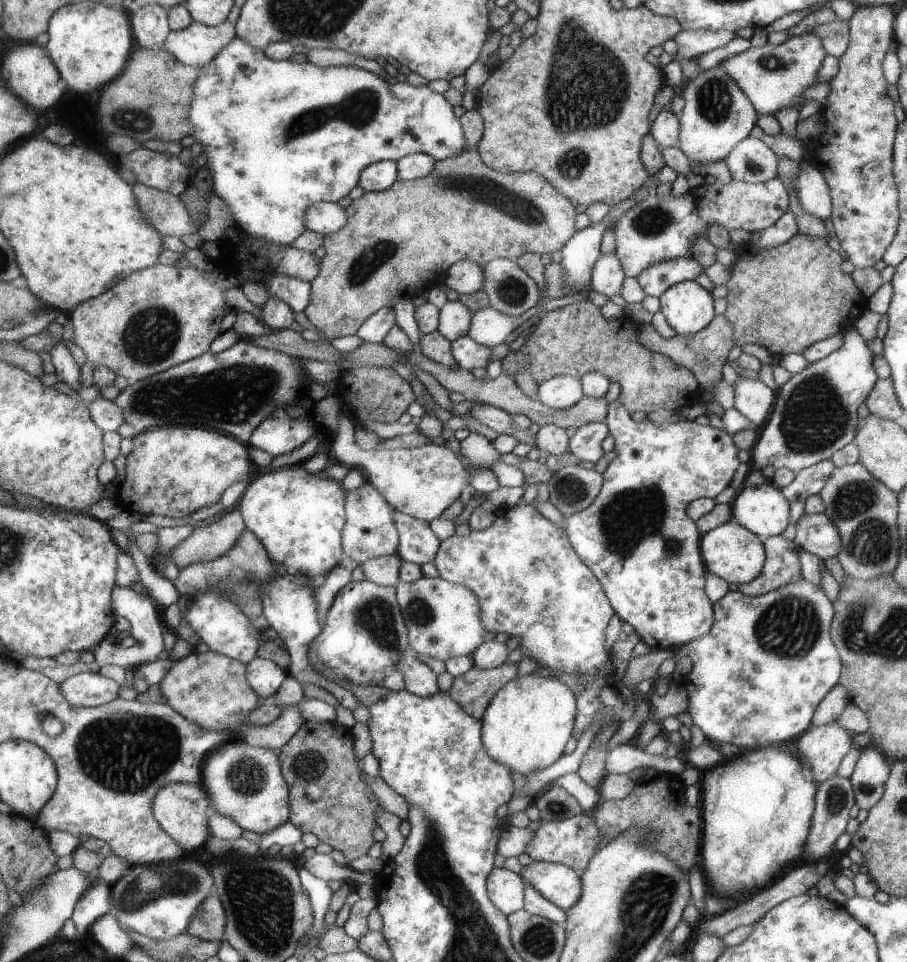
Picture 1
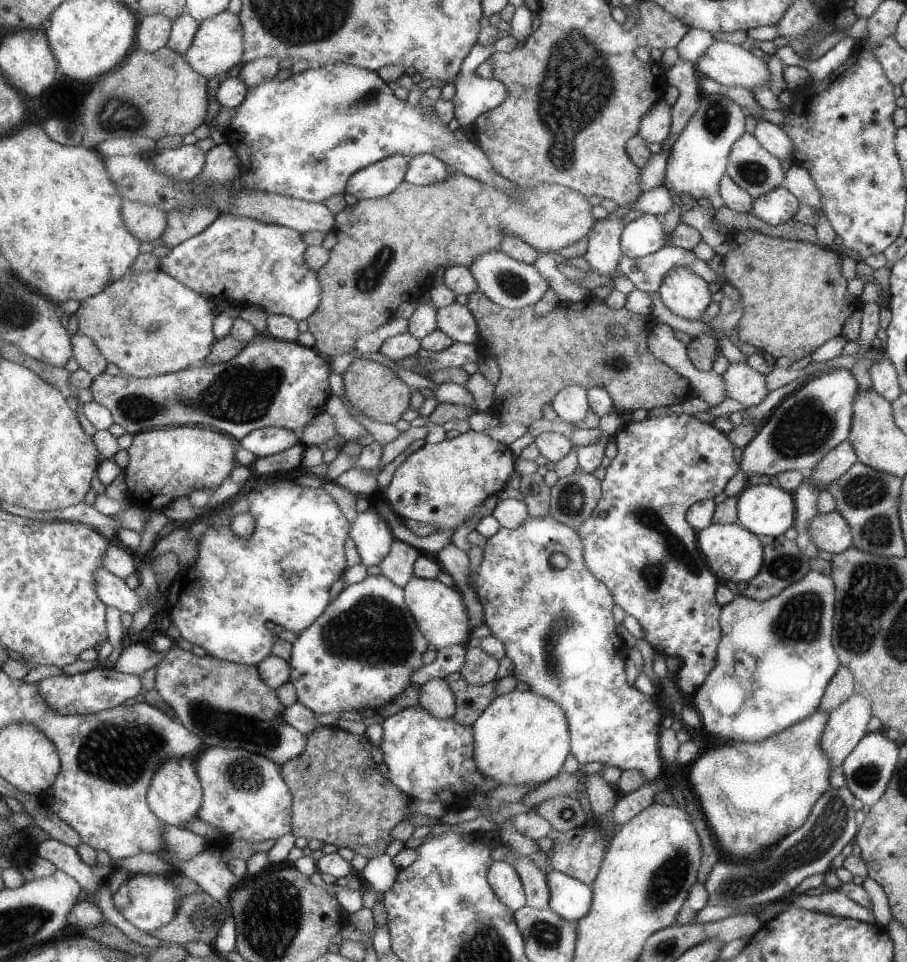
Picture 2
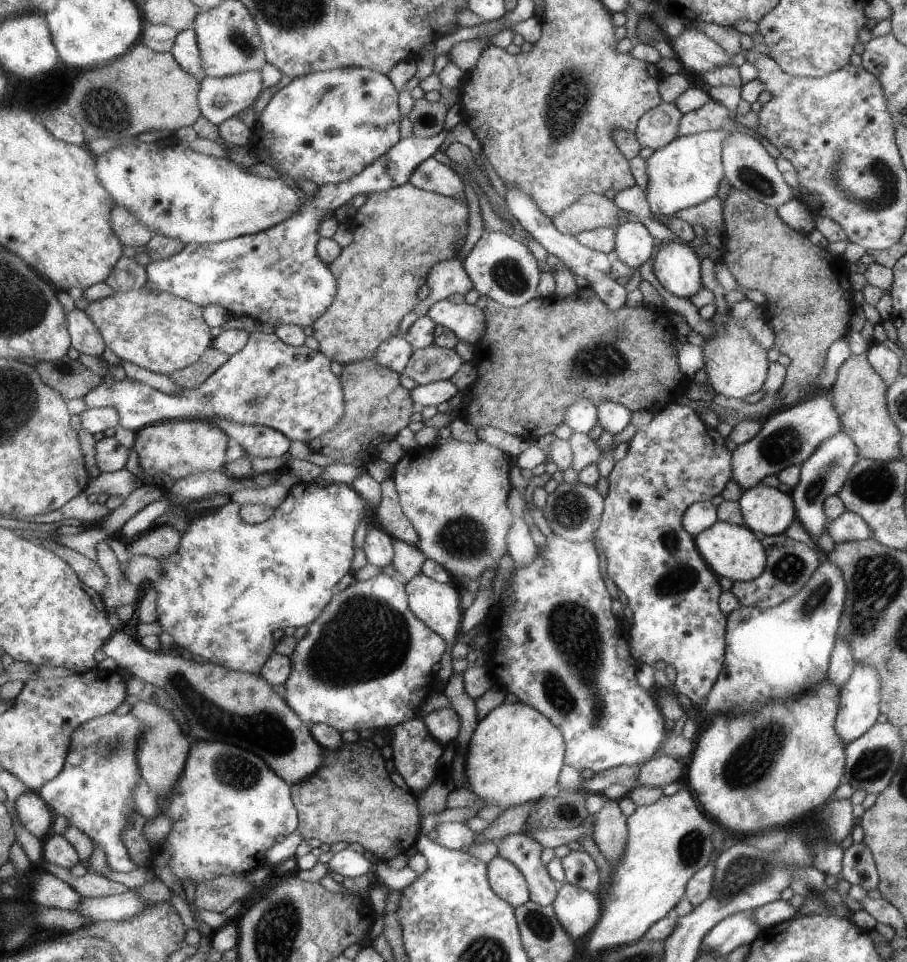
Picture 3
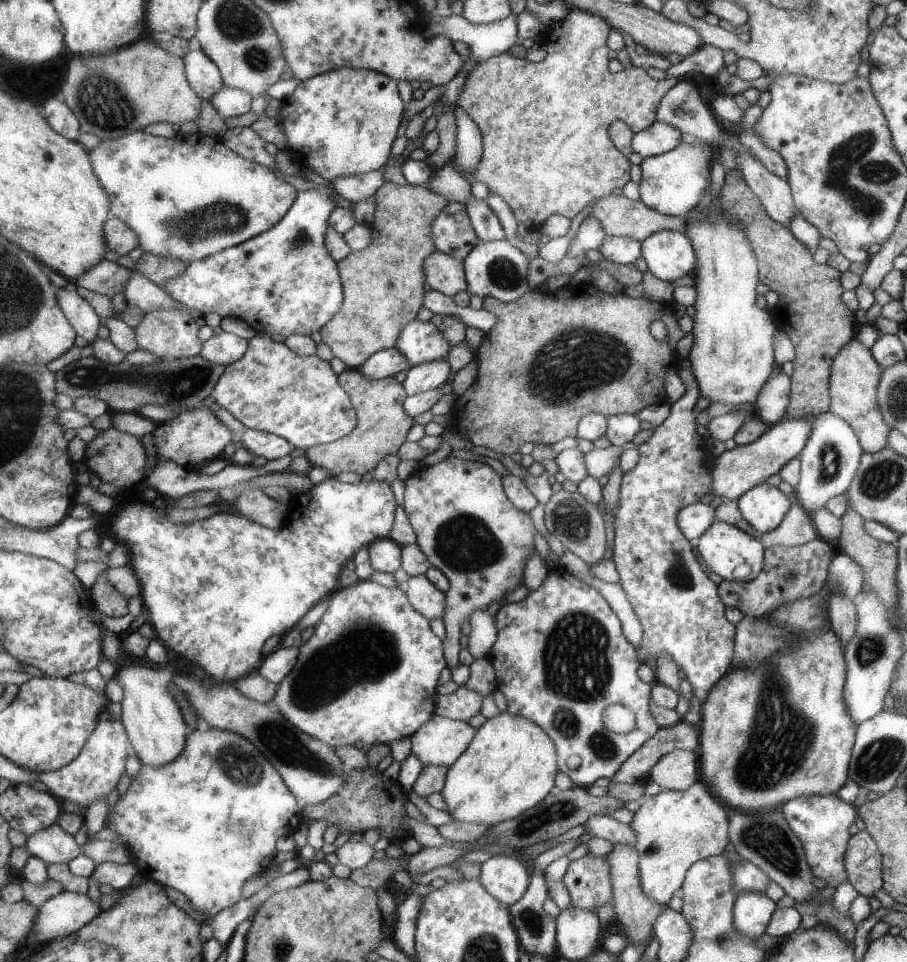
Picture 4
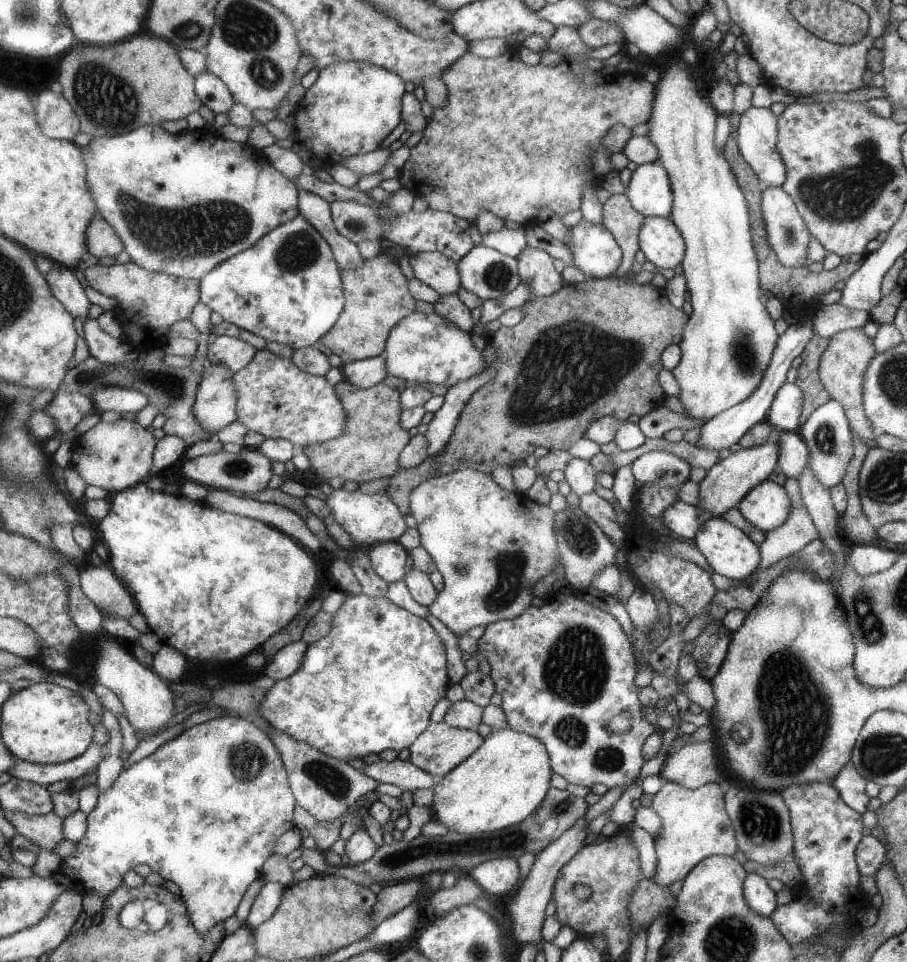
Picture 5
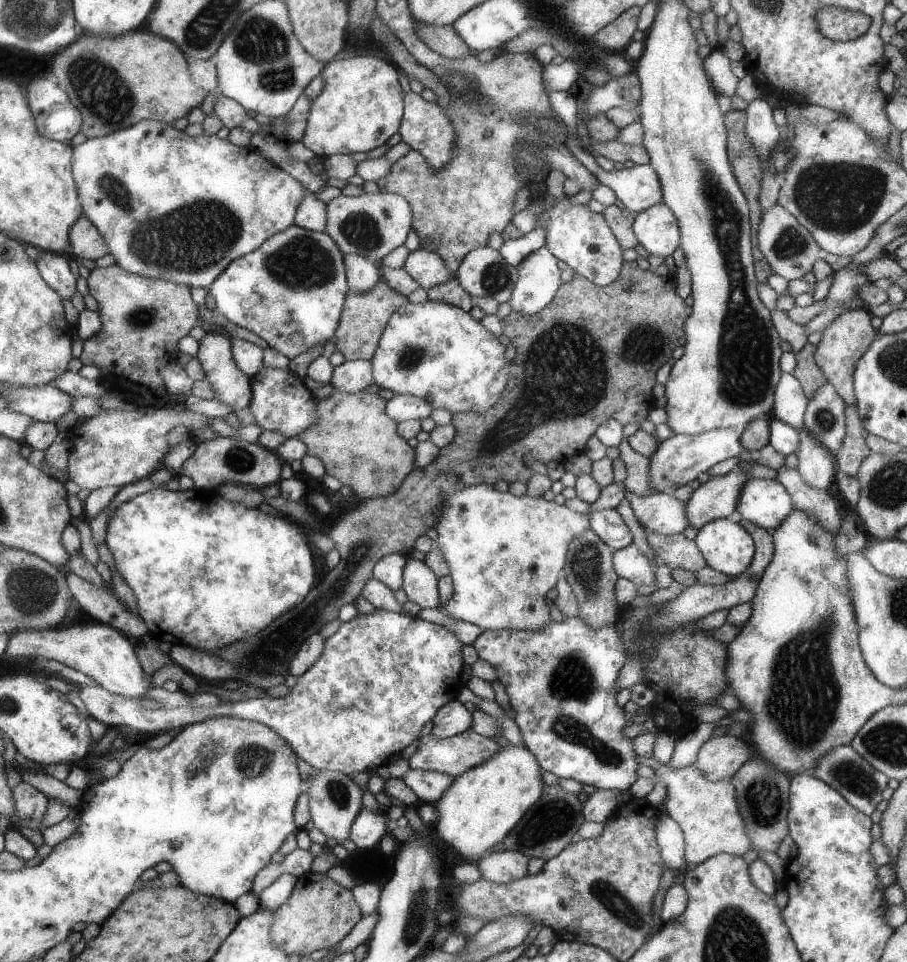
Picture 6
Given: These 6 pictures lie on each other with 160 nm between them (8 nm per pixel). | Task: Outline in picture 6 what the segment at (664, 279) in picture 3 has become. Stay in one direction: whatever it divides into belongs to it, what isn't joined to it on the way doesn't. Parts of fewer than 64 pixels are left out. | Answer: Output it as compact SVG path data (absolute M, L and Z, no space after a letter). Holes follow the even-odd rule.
M662 200L638 212L632 229L638 244L649 255L665 258L680 246L680 223Z

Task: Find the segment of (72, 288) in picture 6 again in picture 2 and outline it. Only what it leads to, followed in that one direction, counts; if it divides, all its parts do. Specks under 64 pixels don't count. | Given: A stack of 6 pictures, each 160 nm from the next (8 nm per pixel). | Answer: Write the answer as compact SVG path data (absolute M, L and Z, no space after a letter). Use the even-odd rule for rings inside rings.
M80 330L72 336L74 344L74 358L83 369L87 370L93 378L105 372L107 368L107 358L101 352L100 346L89 338L89 335L83 334Z

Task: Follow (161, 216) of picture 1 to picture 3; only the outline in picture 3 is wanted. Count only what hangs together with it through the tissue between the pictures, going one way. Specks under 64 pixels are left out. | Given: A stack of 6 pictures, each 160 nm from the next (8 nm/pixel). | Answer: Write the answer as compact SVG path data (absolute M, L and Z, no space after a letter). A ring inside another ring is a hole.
M116 204L111 216L112 228L123 240L123 245L130 247L146 246L156 236L156 233L143 224L135 214L131 214L125 206Z

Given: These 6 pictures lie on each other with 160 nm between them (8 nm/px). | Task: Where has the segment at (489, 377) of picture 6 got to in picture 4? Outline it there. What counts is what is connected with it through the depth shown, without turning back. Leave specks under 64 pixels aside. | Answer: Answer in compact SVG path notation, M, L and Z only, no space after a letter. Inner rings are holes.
M412 320L400 334L395 348L401 351L411 367L449 358L452 344L446 334L431 320Z

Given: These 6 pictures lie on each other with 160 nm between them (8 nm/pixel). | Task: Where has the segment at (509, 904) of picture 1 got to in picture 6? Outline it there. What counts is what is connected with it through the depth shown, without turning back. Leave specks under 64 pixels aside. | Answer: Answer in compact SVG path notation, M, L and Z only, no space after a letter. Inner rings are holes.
M507 849L491 852L477 863L482 877L491 882L509 884L527 875L529 862L531 862L531 856L523 851Z

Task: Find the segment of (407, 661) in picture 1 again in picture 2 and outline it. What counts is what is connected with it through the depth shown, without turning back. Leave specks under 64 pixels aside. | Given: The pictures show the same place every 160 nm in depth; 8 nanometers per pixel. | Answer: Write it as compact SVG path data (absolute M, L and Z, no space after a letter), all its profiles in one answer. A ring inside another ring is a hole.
M444 678L431 679L421 686L419 704L440 719L453 719L458 711L455 693Z

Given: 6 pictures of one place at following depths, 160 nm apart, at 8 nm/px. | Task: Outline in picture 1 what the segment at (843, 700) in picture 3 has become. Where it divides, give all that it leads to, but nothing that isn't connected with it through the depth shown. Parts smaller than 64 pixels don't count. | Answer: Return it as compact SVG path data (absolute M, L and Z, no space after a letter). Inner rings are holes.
M836 721L818 727L809 726L796 738L796 747L812 766L818 786L837 770L841 759L853 748L852 733Z

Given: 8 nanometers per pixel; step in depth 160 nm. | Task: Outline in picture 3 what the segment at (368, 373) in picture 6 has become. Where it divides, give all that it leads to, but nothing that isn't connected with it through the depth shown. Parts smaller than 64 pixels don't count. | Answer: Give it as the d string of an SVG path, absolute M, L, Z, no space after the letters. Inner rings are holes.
M401 334L385 340L384 345L377 350L374 358L381 366L401 373L407 369L409 360L415 352L416 349L413 347L413 344Z

